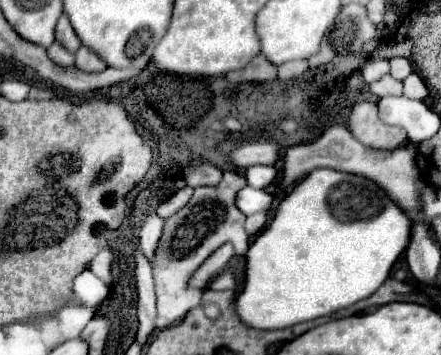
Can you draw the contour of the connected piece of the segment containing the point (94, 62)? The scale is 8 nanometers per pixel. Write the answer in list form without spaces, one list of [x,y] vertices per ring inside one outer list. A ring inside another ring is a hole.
[[[80,47],[78,53],[76,53],[74,67],[84,71],[84,73],[98,73],[98,71],[106,69],[106,63],[94,51],[90,51],[88,47]]]

